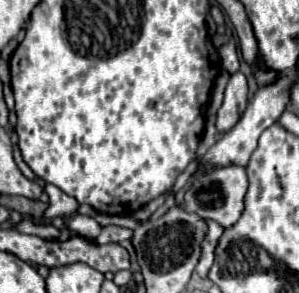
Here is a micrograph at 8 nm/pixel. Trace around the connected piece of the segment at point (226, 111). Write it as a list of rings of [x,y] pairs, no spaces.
[[[236,71],[226,85],[224,101],[216,115],[216,129],[220,133],[230,131],[236,125],[236,121],[242,117],[246,105],[248,105],[248,83],[242,71]]]

